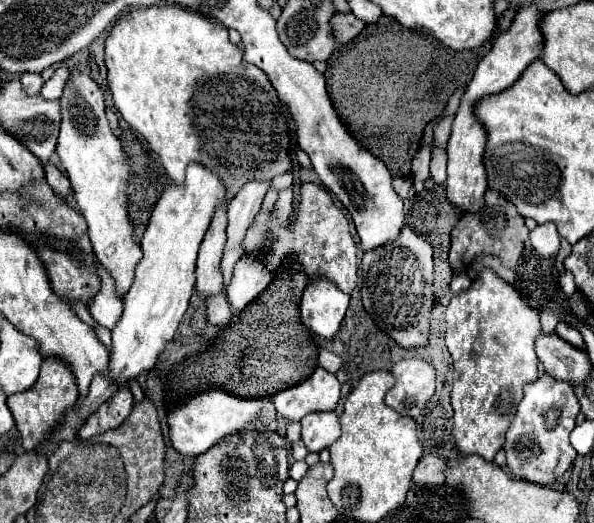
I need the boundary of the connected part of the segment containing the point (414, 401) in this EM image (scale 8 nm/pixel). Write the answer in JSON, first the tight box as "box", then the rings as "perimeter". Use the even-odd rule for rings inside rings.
{"box":[387,358,435,418],"perimeter":[[[409,358],[393,364],[393,388],[387,392],[387,406],[401,414],[417,418],[435,392],[435,370],[421,358]]]}

